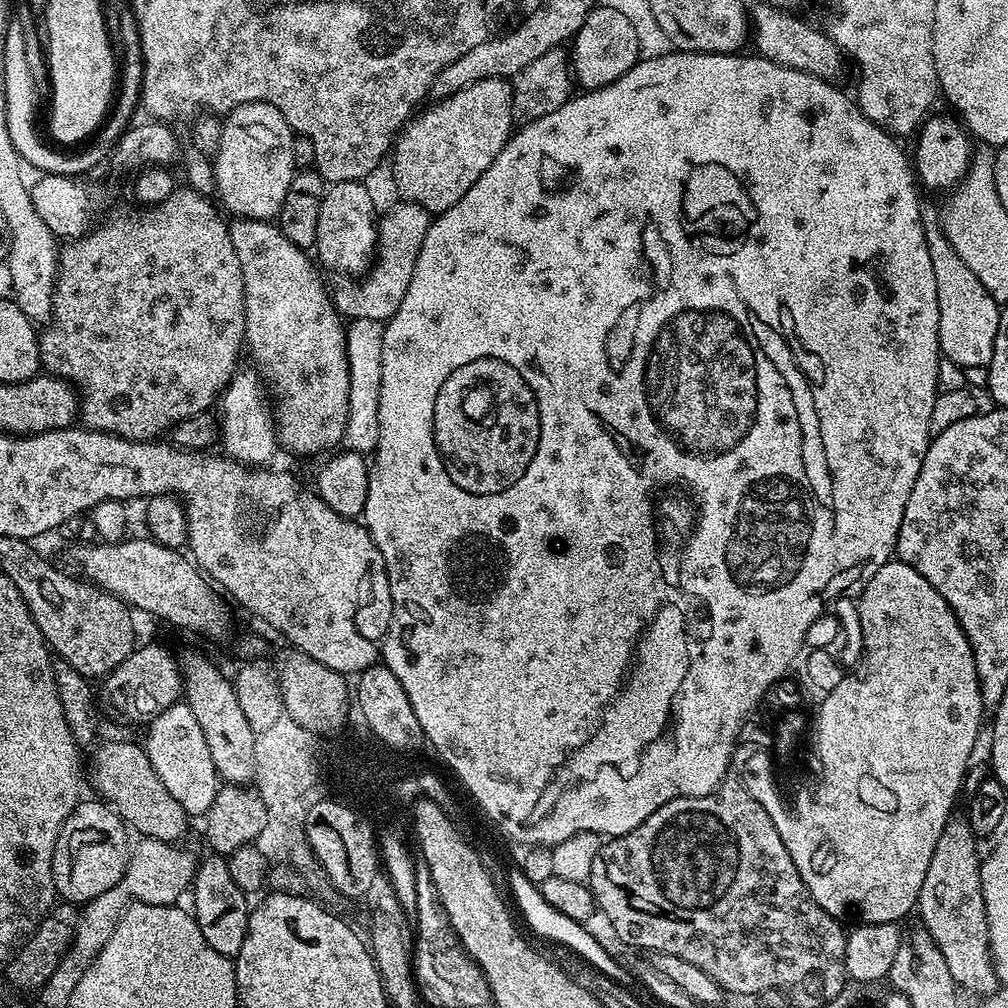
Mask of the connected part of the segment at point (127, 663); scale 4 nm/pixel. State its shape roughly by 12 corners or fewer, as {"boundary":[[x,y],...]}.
{"boundary":[[137,647],[103,684],[118,711],[157,716],[181,703],[181,661]]}

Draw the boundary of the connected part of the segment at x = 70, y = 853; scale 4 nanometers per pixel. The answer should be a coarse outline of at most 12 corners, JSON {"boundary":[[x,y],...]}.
{"boundary":[[99,799],[77,804],[56,839],[52,881],[73,906],[128,868],[129,829]]}

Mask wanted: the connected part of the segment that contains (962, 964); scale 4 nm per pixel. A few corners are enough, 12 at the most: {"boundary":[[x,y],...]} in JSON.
{"boundary":[[948,819],[922,882],[923,931],[956,988],[998,981],[978,838]]}

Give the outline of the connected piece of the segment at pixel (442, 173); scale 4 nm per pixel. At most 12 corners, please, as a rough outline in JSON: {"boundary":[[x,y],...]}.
{"boundary":[[513,85],[429,103],[390,156],[399,195],[439,214],[508,144]]}

